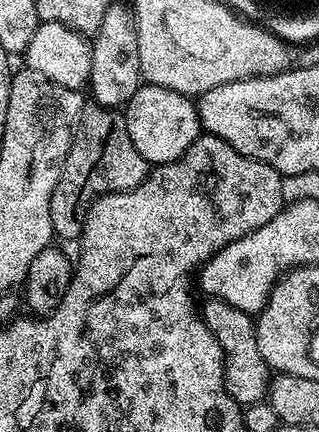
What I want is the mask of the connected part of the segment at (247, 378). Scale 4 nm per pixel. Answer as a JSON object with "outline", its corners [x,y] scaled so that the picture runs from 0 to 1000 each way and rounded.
{"outline":[[[655,690],[649,699],[652,704],[643,711],[636,704],[633,711],[633,736],[658,771],[671,771],[702,819],[702,889],[715,914],[755,938],[818,931],[840,910],[846,852],[834,845],[821,817],[809,817],[793,731],[781,722],[749,720],[696,692]]]}

